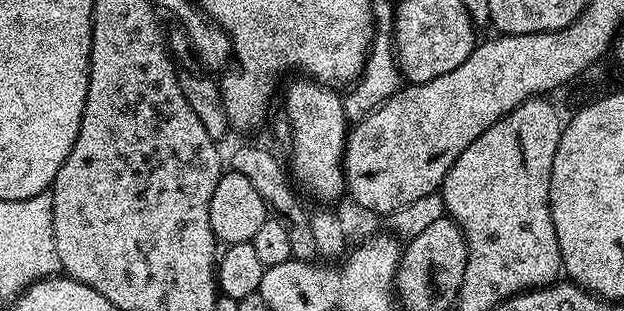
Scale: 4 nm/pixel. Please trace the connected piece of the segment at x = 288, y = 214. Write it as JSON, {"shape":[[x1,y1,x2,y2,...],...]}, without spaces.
{"shape":[[241,145,233,153,231,169,232,172,246,177,255,186,255,191,259,191,259,199,263,199,266,210,276,221,283,223,283,227,287,227,287,235,291,238,292,260,316,262,319,256,316,253,314,232,311,231,309,222,310,210,301,206,301,201,297,198,298,190,286,166,285,169,281,166,280,159,261,145]]}

